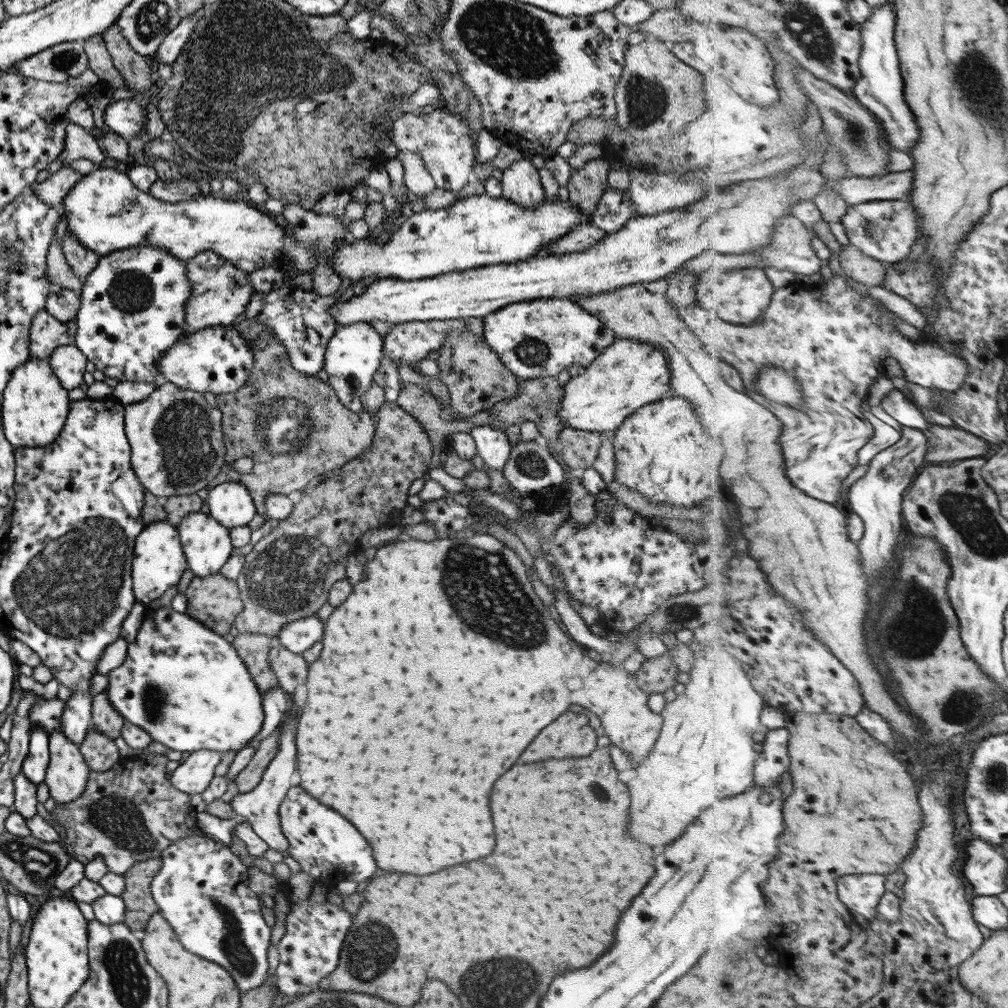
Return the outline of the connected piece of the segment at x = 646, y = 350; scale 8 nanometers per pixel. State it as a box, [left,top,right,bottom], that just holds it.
[559,338,672,434]

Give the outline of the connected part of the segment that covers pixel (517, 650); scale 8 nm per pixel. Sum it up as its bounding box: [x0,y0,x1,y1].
[296,534,663,876]

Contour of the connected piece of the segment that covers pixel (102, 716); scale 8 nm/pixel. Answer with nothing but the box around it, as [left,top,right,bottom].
[92,692,126,740]

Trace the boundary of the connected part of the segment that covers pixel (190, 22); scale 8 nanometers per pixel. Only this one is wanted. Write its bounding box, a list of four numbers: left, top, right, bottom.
[155,10,203,65]

